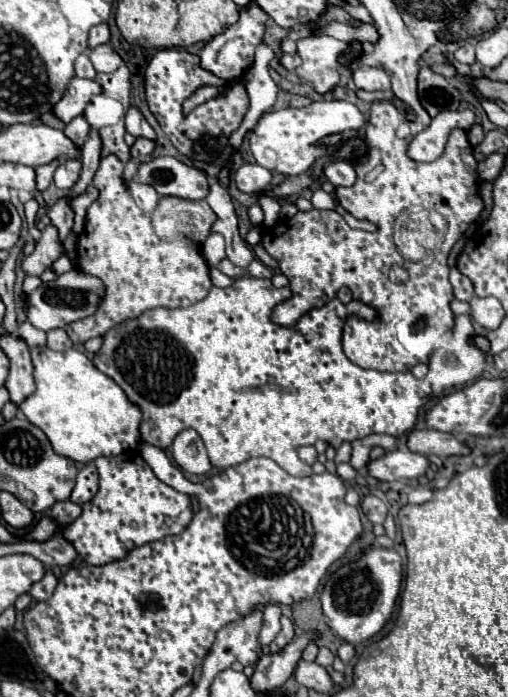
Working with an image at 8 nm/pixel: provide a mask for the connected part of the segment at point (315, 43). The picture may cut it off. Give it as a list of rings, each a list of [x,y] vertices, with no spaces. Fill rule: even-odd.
[[[317,36],[313,40],[303,38],[297,42],[297,54],[303,58],[299,76],[309,80],[319,94],[327,94],[339,84],[337,58],[349,48],[349,42],[335,40],[331,36]]]

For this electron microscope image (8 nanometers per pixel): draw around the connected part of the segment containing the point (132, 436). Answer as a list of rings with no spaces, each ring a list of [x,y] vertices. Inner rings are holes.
[[[43,346],[31,350],[31,360],[35,366],[35,392],[19,404],[19,410],[47,434],[59,456],[89,464],[97,456],[117,456],[138,447],[139,408],[83,352],[75,348],[55,352]]]

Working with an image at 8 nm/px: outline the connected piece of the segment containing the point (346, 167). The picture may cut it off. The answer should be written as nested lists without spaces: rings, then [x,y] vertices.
[[[337,160],[329,166],[325,166],[325,176],[333,186],[351,186],[355,182],[355,170],[349,162]]]

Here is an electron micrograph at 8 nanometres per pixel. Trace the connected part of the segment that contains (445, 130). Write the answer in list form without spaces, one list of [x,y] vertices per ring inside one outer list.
[[[455,110],[455,112],[439,112],[429,128],[419,132],[407,148],[407,156],[415,162],[433,162],[441,156],[445,142],[453,128],[469,130],[475,124],[475,112],[473,110]]]

